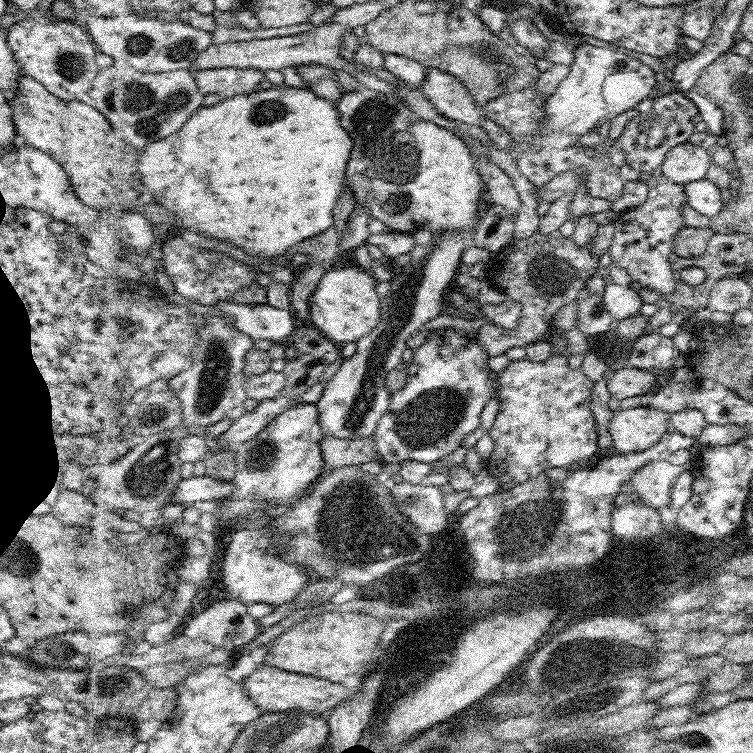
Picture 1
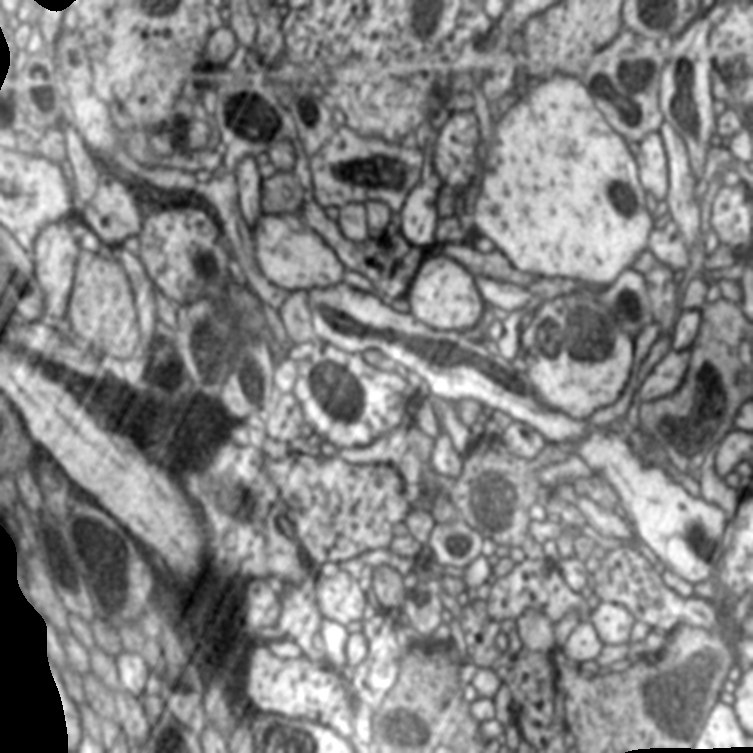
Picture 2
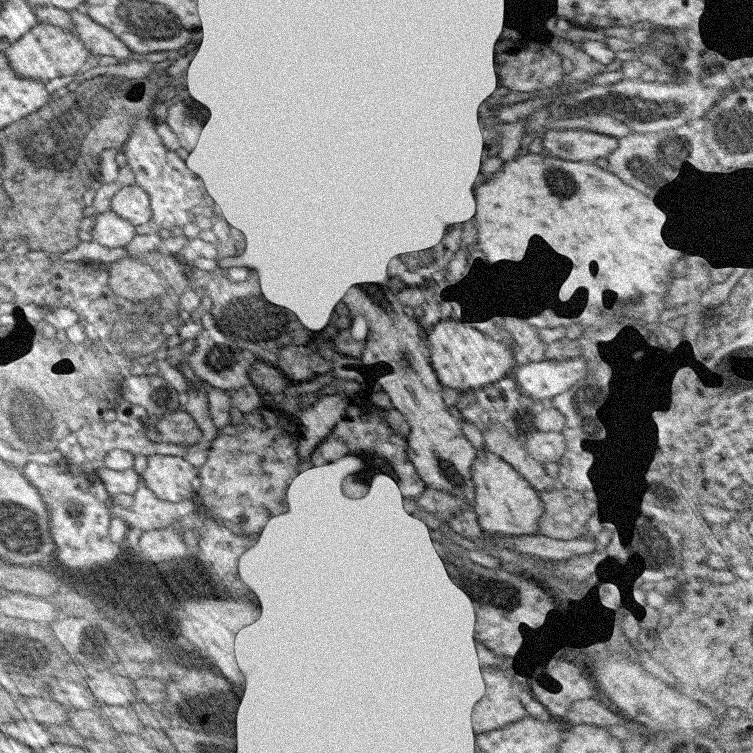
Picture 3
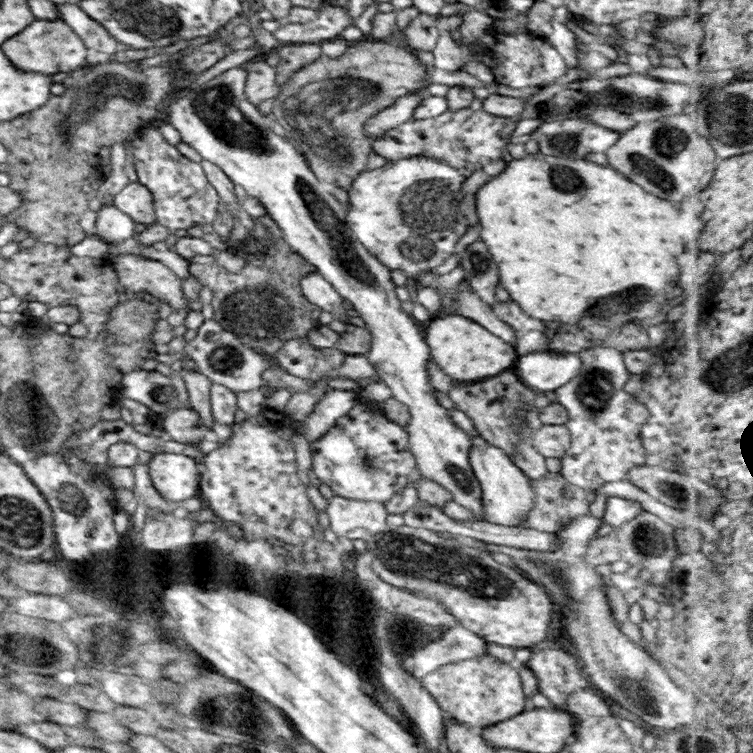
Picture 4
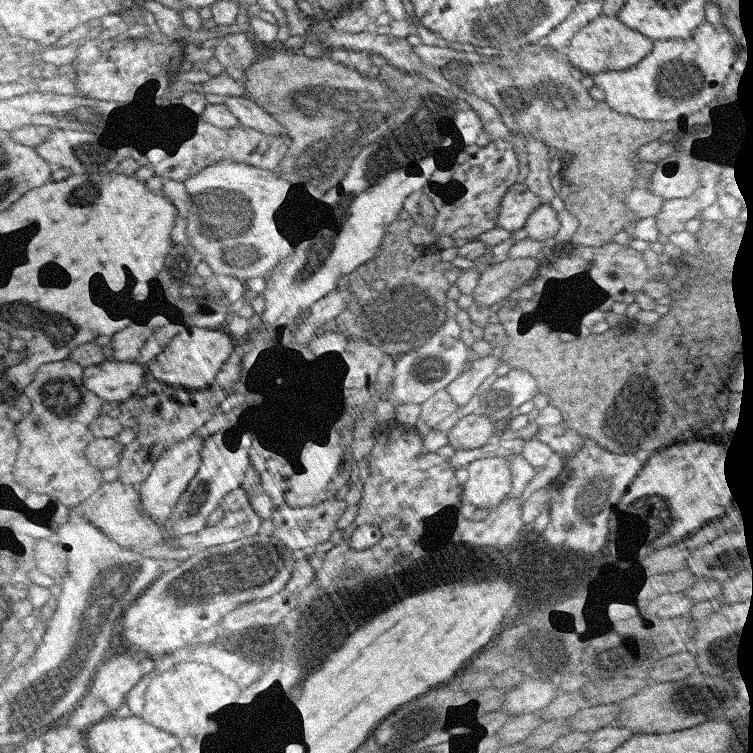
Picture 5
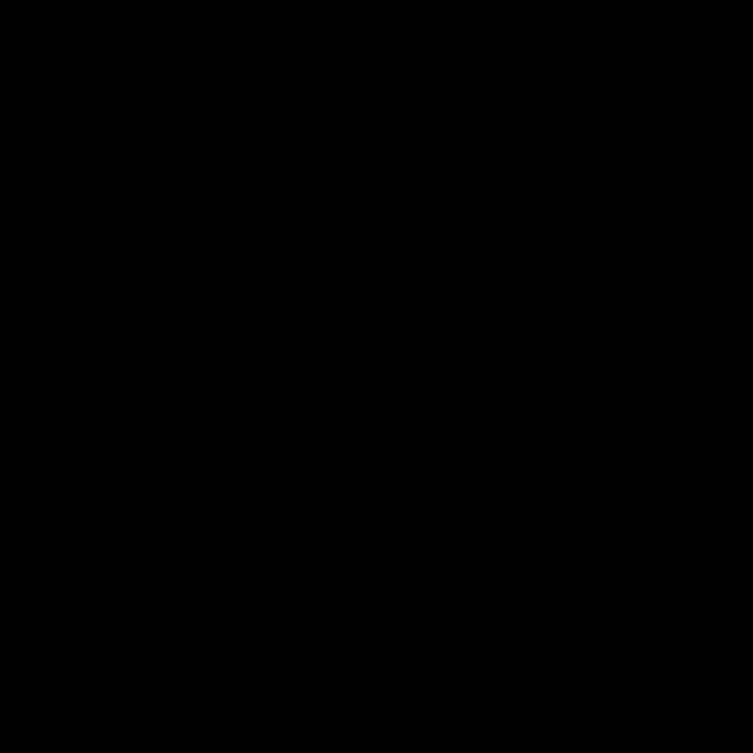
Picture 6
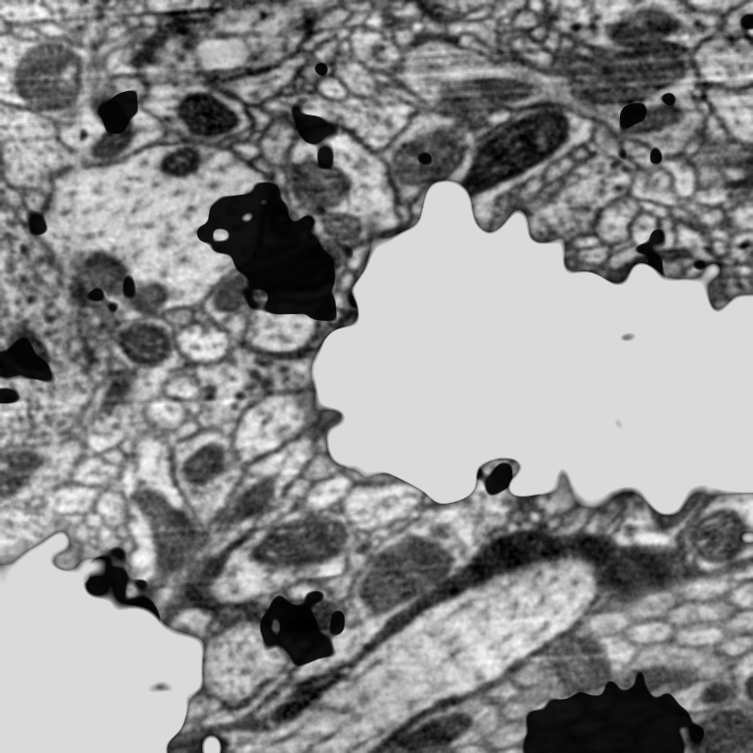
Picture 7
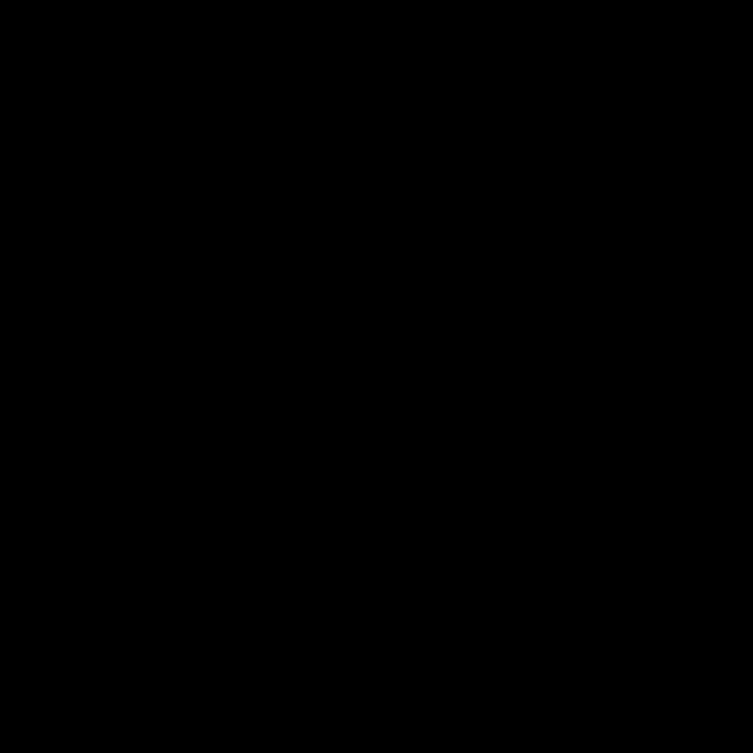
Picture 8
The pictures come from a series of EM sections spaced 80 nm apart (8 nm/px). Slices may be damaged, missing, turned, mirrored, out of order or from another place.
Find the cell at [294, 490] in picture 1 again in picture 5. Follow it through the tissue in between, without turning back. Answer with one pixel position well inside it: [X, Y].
[159, 495]

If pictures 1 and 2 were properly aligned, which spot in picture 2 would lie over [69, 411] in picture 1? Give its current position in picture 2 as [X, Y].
[311, 34]

